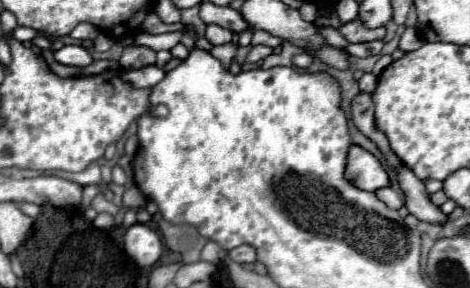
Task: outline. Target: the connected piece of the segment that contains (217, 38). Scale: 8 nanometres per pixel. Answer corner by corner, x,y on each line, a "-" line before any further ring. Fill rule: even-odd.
209,24
207,30
205,30
205,38
207,38
213,46
217,46
217,44
227,44
227,42
233,40
233,32
227,30
227,28
221,28
221,26
217,26
217,24

